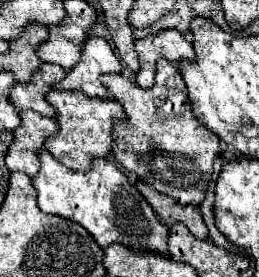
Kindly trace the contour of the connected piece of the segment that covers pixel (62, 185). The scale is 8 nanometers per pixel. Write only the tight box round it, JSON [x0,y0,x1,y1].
[32,150,168,252]

